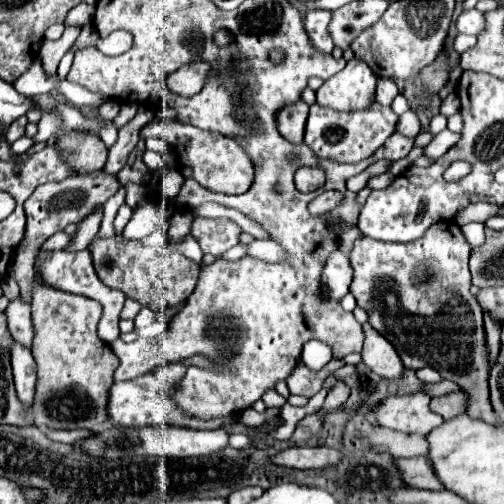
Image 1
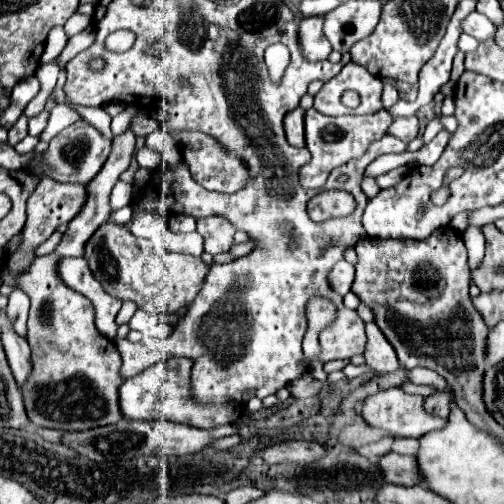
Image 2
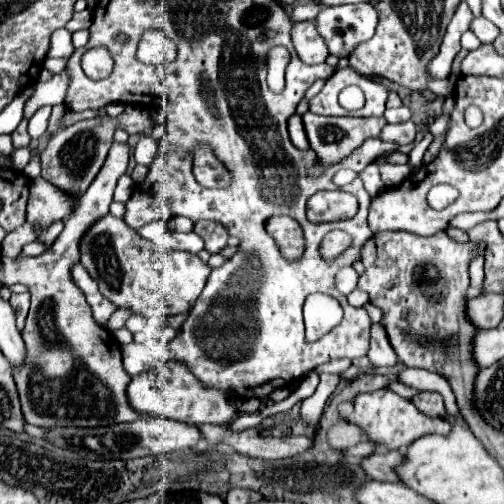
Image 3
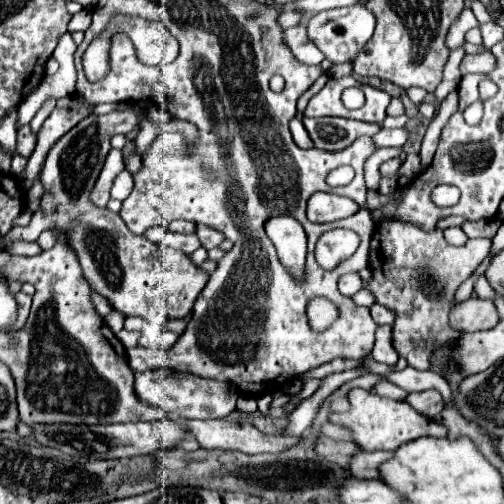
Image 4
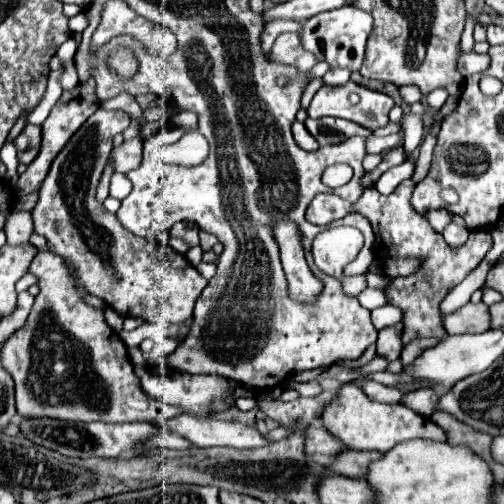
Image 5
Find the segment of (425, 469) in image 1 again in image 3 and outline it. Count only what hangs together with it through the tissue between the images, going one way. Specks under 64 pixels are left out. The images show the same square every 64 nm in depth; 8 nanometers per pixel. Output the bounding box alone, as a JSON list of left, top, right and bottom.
[360,450,402,482]

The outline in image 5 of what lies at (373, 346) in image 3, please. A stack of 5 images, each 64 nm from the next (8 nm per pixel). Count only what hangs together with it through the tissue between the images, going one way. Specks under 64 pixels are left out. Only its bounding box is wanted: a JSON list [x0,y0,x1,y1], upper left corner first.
[378,324,402,360]

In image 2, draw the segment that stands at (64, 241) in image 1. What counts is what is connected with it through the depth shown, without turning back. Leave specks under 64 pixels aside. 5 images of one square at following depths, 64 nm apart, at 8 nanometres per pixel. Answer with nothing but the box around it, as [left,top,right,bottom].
[36,232,60,256]

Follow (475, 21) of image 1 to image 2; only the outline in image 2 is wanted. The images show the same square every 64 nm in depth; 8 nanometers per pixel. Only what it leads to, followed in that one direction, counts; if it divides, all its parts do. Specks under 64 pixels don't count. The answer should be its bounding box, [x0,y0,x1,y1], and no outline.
[462,12,496,40]

